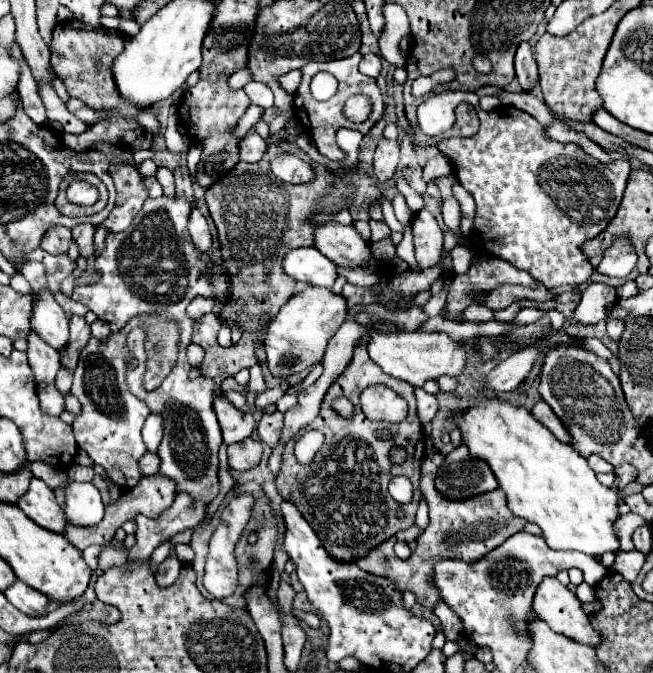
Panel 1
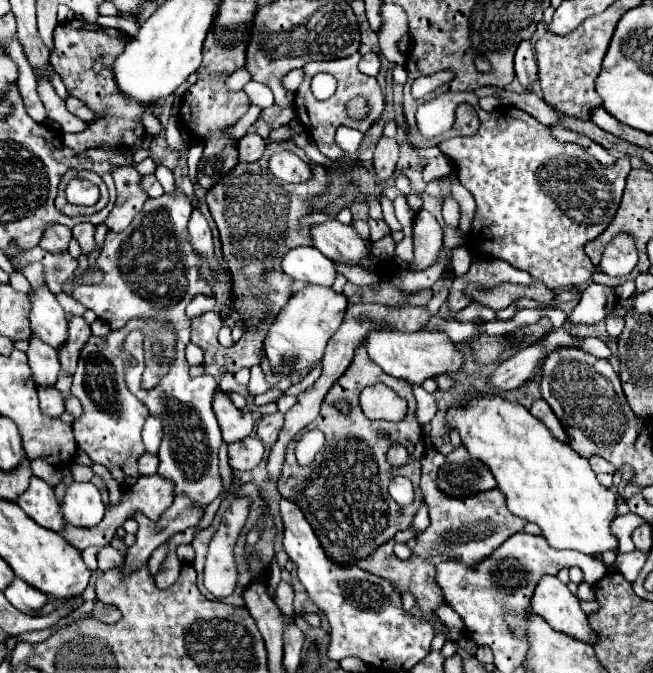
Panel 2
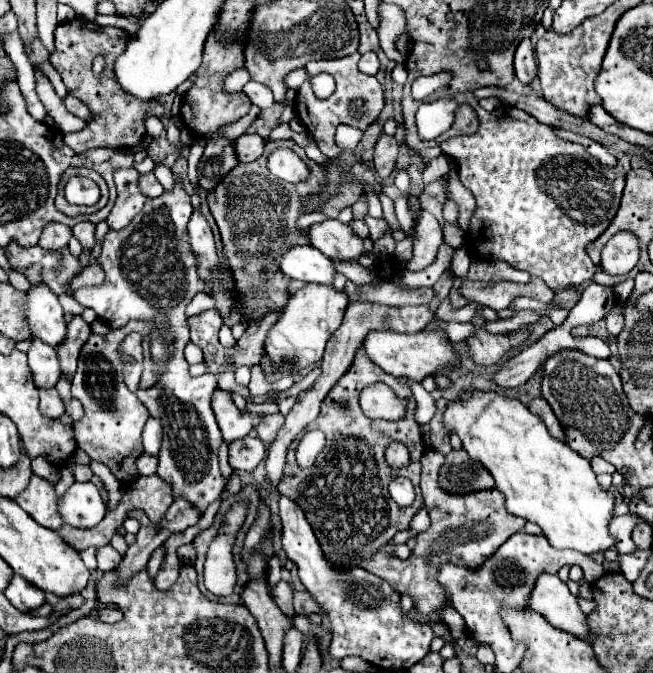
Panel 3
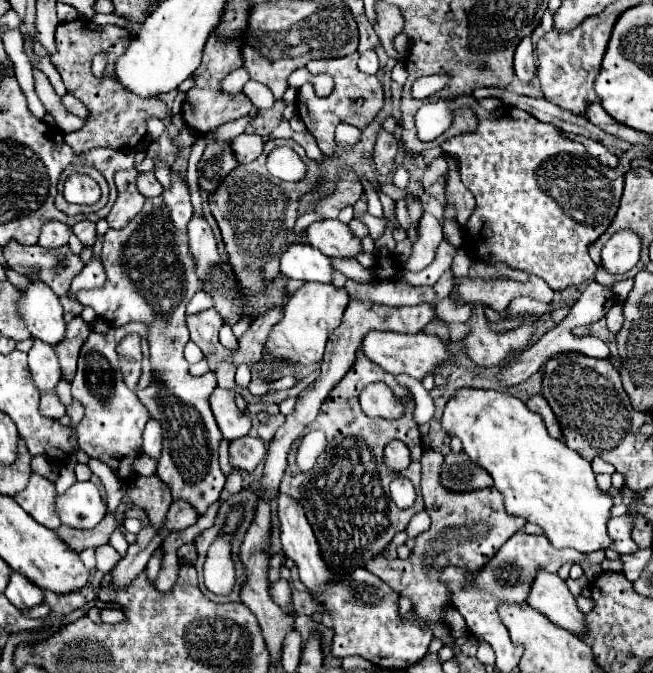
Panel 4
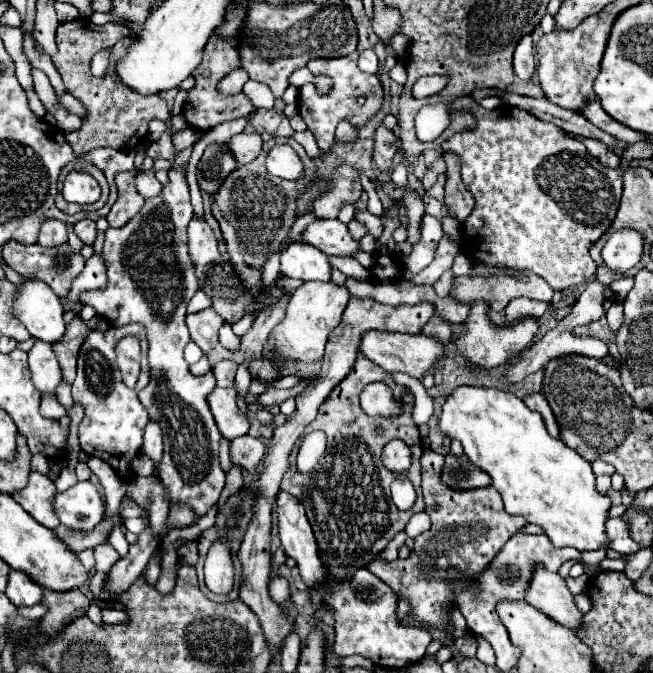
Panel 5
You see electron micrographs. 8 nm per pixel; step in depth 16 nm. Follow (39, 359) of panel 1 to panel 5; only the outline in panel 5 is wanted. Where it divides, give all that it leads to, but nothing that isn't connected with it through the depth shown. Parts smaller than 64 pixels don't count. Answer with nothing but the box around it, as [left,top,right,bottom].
[28,340,62,392]

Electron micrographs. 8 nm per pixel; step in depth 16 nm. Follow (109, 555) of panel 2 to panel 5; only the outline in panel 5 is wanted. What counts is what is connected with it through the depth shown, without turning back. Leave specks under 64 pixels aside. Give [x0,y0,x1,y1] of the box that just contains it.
[94,544,120,574]

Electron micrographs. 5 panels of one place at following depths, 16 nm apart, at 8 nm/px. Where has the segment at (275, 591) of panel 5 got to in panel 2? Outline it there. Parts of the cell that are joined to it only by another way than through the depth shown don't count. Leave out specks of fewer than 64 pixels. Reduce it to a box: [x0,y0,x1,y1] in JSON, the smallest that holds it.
[276,582,294,610]

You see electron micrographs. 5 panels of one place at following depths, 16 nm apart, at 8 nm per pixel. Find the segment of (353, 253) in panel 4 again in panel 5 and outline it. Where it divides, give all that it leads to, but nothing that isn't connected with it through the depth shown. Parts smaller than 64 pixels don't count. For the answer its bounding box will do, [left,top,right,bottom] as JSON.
[302,220,360,256]

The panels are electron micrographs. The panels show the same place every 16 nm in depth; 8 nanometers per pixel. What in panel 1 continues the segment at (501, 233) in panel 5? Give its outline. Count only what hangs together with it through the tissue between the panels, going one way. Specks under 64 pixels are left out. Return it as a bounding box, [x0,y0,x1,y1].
[436,94,630,288]

